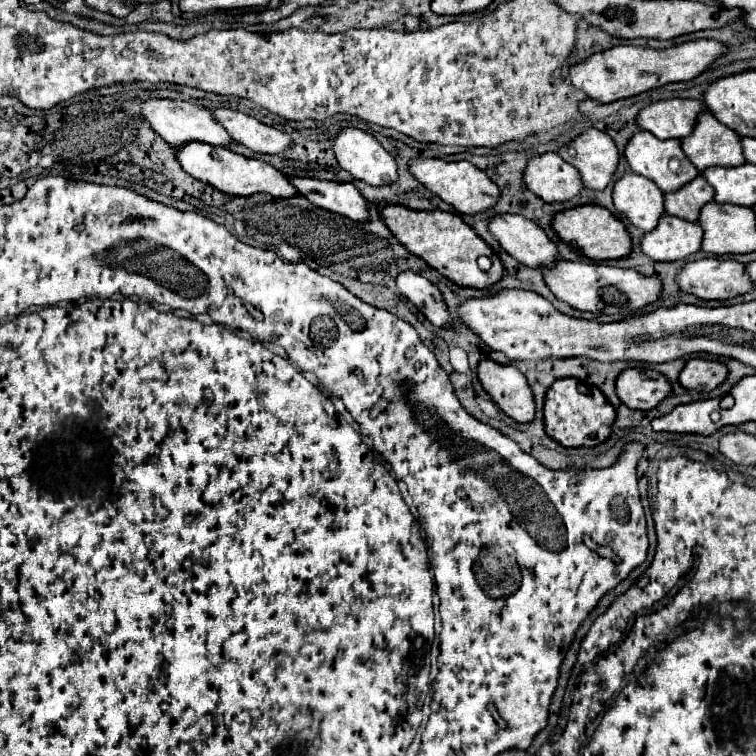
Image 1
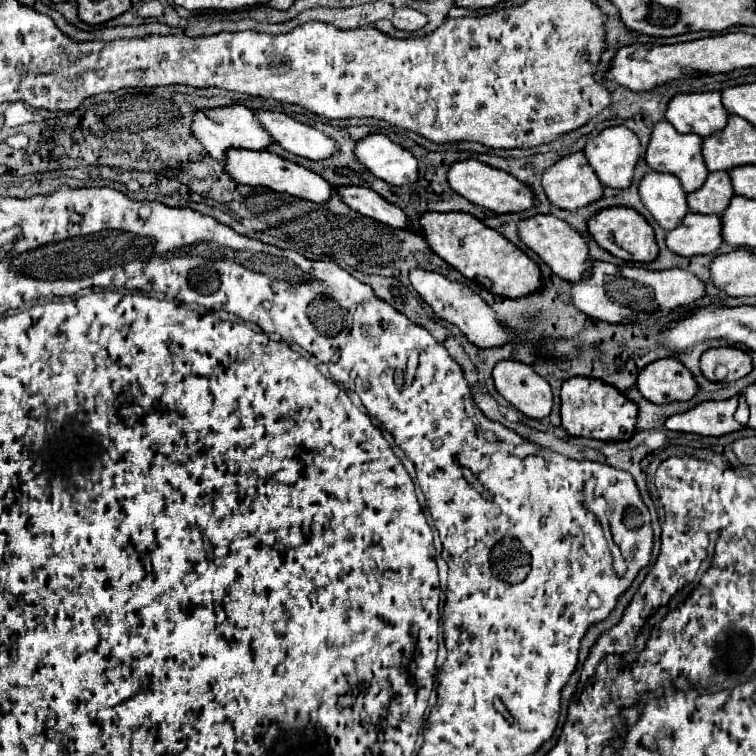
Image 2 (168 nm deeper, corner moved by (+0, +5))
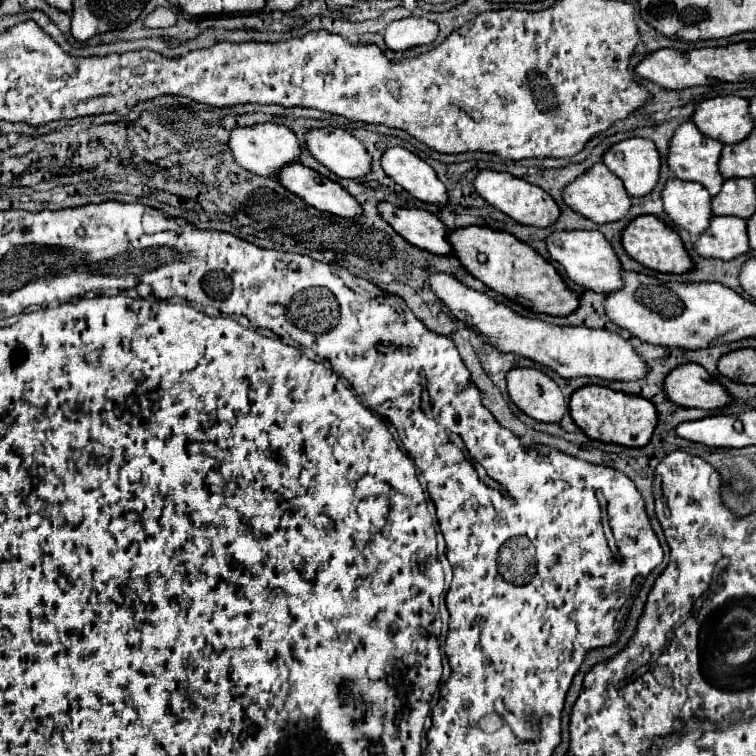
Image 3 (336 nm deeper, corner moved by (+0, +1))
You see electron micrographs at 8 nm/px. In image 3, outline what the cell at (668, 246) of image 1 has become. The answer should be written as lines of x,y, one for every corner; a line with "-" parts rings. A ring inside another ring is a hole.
732,216
712,218
710,228
698,238
696,252
704,258
732,260
750,252
746,220

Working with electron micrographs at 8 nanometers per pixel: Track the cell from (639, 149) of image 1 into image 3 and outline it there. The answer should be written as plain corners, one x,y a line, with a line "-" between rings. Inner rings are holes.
686,122
686,124
682,124
682,126
676,130
676,134
674,134
672,142
670,142
668,166
670,166
670,170
674,172
676,178
700,182
712,196
716,196
716,194
720,192
722,184
724,184
724,178
722,178
722,174
720,174
720,170
718,170
718,160
720,160
722,146
724,146
722,142
716,142
716,140
704,136
704,134
696,128
696,124

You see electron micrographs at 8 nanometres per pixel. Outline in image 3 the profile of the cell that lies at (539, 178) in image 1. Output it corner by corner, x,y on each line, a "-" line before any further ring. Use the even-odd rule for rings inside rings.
602,162
594,164
592,170
582,174
578,180
574,180
570,186
564,188
564,202
578,214
594,220
596,224
606,224
606,222
616,222
628,216
632,208
632,200
628,192
624,192
624,186
620,178
616,178

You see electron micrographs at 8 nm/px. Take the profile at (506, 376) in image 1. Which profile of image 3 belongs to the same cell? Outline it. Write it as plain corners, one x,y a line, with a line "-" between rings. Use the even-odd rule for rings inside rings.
512,368
508,392
514,404
538,422
560,422
566,414
566,400
558,384
538,368

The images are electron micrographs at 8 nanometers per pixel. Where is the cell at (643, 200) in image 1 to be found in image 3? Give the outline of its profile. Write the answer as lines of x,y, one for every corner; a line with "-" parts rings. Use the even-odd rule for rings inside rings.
668,180
662,192
666,214
680,228
686,228
692,236
700,236
712,220
712,196
696,182

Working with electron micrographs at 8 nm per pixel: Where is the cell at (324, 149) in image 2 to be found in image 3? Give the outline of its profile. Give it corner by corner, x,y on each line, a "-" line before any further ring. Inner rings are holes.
308,130
306,142
312,156
340,178
360,178
372,170
372,156
348,130

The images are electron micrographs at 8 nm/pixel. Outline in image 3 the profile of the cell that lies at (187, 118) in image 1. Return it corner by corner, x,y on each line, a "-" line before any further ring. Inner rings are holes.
256,124
246,128
236,128
230,132
228,144
236,156
236,162
260,176
276,176
284,166
298,162
302,154
302,144
298,142
296,134
280,124

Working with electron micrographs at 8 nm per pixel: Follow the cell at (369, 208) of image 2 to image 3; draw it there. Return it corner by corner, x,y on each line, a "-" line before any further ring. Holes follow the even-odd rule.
380,202
378,210
384,220
390,222
390,226
410,244
440,256
454,252
452,244
448,244
448,228
436,214
420,208
398,208
388,202

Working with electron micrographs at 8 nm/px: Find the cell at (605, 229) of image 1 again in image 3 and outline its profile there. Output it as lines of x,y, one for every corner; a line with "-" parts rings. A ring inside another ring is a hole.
638,216
634,222
630,222
628,228
622,232
622,244
636,262
644,264
650,270
664,272
664,274
684,274
694,268
694,262
686,252
678,232
656,216

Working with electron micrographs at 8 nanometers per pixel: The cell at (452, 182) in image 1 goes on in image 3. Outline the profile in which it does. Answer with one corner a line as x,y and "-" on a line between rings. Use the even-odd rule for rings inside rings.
482,170
476,180
474,180
474,188
476,192
490,204
496,206
498,210
502,210
504,214
512,216
516,222
520,224
528,224
528,226
538,226
538,228
548,228
554,222
558,222
560,218
560,206
552,200
552,196
544,190
540,190
540,186
534,186
522,178
516,178
508,172
492,172
492,170

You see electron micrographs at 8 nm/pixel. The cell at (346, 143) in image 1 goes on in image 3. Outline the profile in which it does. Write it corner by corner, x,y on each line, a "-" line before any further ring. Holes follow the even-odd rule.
388,148
382,156
382,168
396,184
400,184
414,198
438,206
450,204
448,190
438,180
434,168
406,148

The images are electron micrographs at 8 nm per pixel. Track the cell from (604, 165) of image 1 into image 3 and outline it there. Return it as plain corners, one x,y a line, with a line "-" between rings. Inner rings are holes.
630,138
604,154
604,164
624,182
630,196
646,196
660,178
660,154
652,140

